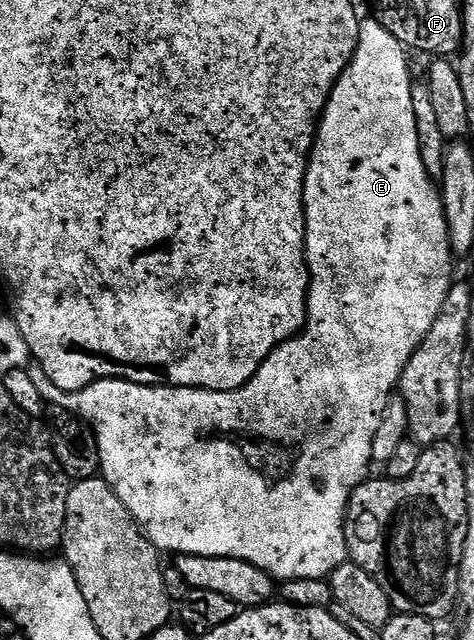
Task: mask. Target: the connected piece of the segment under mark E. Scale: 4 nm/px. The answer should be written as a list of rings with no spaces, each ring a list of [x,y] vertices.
[[[373,18],[363,19],[358,29],[358,49],[354,51],[354,57],[350,60],[350,65],[342,71],[342,76],[336,82],[336,86],[332,90],[332,94],[328,98],[326,108],[322,112],[322,119],[316,125],[316,135],[314,137],[314,148],[310,151],[310,165],[306,167],[306,181],[304,182],[304,206],[306,207],[306,265],[312,273],[312,294],[306,303],[306,327],[294,337],[293,340],[284,342],[277,348],[267,360],[260,366],[260,370],[249,380],[243,388],[237,388],[231,392],[209,392],[203,388],[171,388],[169,386],[151,386],[149,384],[133,384],[127,380],[98,380],[94,384],[89,384],[84,390],[79,392],[65,392],[60,390],[60,386],[56,386],[52,382],[52,378],[48,378],[48,374],[44,374],[44,370],[39,364],[31,363],[28,371],[32,382],[36,382],[37,388],[40,390],[42,399],[54,404],[66,414],[77,414],[83,421],[88,422],[92,429],[97,442],[98,453],[100,454],[101,479],[106,481],[107,486],[116,494],[116,498],[120,498],[120,502],[124,502],[124,506],[132,514],[147,538],[154,543],[154,547],[159,553],[174,552],[178,556],[207,556],[208,558],[236,558],[248,562],[252,566],[256,566],[260,570],[270,573],[275,581],[285,582],[295,580],[296,578],[326,578],[331,572],[334,572],[344,563],[347,563],[348,553],[346,550],[346,508],[350,504],[350,495],[357,490],[358,485],[367,479],[366,467],[372,464],[372,438],[376,438],[376,430],[380,430],[380,422],[384,410],[388,406],[390,397],[395,395],[396,389],[399,387],[402,379],[402,371],[406,369],[406,364],[412,358],[412,354],[417,348],[422,347],[427,329],[431,328],[436,322],[440,306],[445,305],[448,294],[452,287],[452,279],[450,275],[454,272],[454,263],[456,257],[450,248],[450,239],[448,238],[448,222],[444,218],[444,206],[442,205],[442,193],[439,185],[431,180],[428,170],[424,170],[424,158],[420,158],[420,138],[416,134],[416,110],[412,110],[412,90],[414,84],[410,80],[410,68],[406,65],[407,49],[403,48],[402,43],[396,38],[392,38],[392,34],[388,34],[388,30],[384,30],[384,26],[380,26],[377,20]]]

